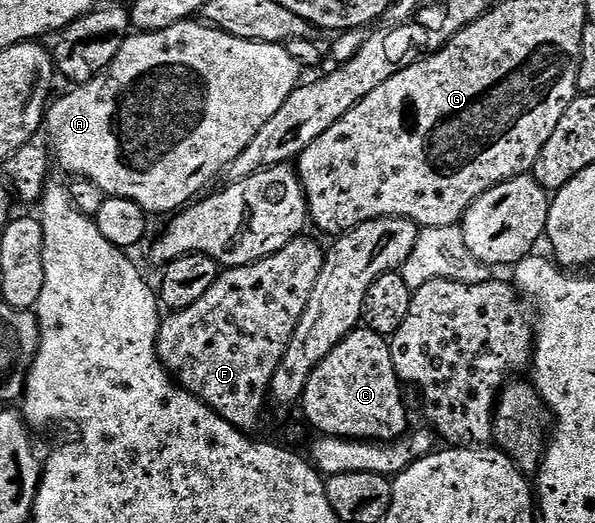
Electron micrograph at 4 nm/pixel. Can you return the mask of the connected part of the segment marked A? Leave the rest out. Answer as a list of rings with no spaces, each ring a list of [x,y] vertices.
[[[196,19],[179,21],[174,27],[166,27],[162,31],[153,33],[133,32],[122,43],[118,55],[94,79],[90,79],[84,85],[69,88],[65,97],[60,97],[51,102],[46,110],[46,133],[48,129],[48,145],[56,156],[56,161],[71,176],[76,179],[83,179],[90,183],[98,183],[104,194],[110,197],[121,197],[138,203],[144,212],[149,215],[155,213],[175,214],[183,210],[189,203],[195,202],[205,192],[203,190],[219,175],[220,172],[231,170],[234,159],[250,147],[250,139],[266,127],[266,122],[274,119],[278,111],[282,111],[282,103],[290,99],[296,86],[301,84],[302,70],[294,59],[290,59],[290,51],[282,45],[274,43],[262,43],[250,39],[238,39],[229,33],[223,33],[221,29],[214,29],[211,25],[205,25]]]

